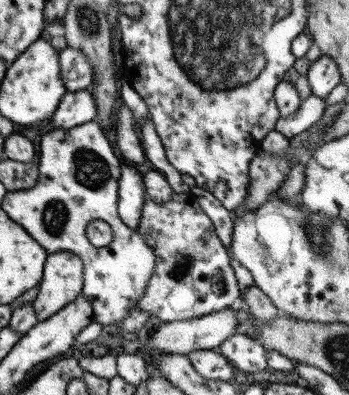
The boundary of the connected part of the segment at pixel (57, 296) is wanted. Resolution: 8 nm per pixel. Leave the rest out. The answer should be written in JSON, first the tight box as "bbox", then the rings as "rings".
{"bbox":[31,251,83,322],"rings":[[[66,251],[46,255],[38,292],[31,302],[37,322],[45,320],[73,302],[83,286],[83,262]]]}

